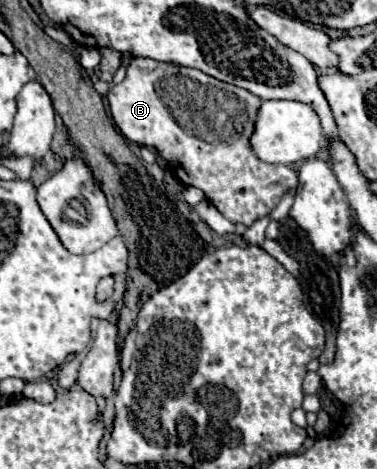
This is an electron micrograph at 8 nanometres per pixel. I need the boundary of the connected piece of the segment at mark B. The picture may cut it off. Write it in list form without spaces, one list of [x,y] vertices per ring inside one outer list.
[[[133,57],[127,65],[125,79],[107,93],[107,99],[113,121],[121,133],[137,145],[153,145],[173,167],[181,183],[201,189],[205,197],[217,207],[217,211],[231,223],[243,223],[245,227],[251,227],[253,221],[271,213],[281,195],[297,191],[299,177],[293,167],[269,165],[255,155],[249,139],[253,135],[257,111],[263,101],[245,89],[221,83],[201,73],[199,69],[183,69],[171,63]]]

